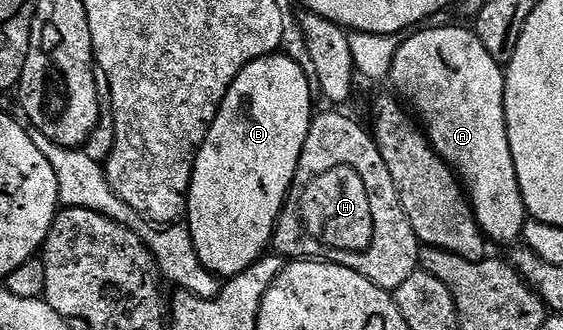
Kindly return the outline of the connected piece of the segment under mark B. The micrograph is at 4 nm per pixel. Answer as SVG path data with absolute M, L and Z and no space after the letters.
M276 53L261 57L257 61L245 65L245 69L241 69L241 73L237 73L233 85L225 93L223 103L219 107L217 117L213 121L201 149L195 155L195 168L191 174L191 184L187 190L185 222L191 230L193 245L197 249L197 257L201 257L201 265L205 265L205 269L209 269L217 277L230 277L241 273L245 269L249 269L249 265L253 265L258 259L262 259L264 255L268 254L275 238L275 228L279 222L279 214L283 211L287 194L293 185L293 177L297 173L297 165L301 161L301 149L309 137L309 129L313 118L313 110L311 111L311 87L313 89L313 83L310 78L307 80L307 75L303 72L303 67L297 60L290 59L289 56L283 54Z

